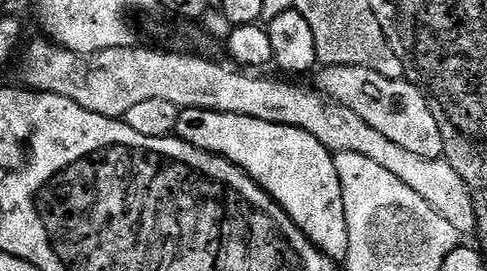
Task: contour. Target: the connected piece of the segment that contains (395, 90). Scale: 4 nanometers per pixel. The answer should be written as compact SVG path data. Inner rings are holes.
M332 64L320 67L314 76L314 91L353 110L357 118L369 122L373 130L385 134L389 142L397 142L397 146L421 158L437 160L442 157L443 143L441 130L437 130L437 118L433 118L433 110L429 110L429 102L421 94L419 87L412 84L410 80L385 78L385 74L377 74L377 70L365 70L361 66L333 66Z

